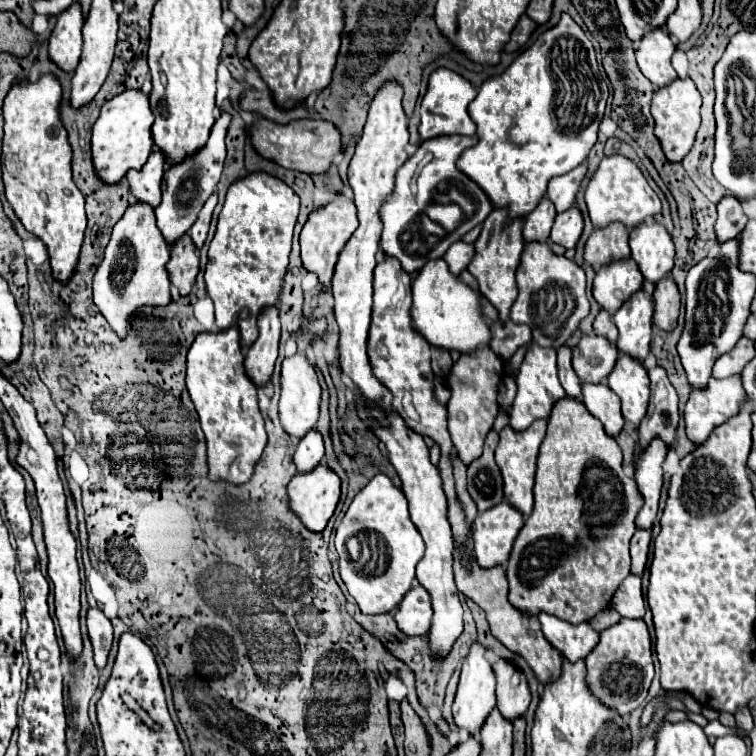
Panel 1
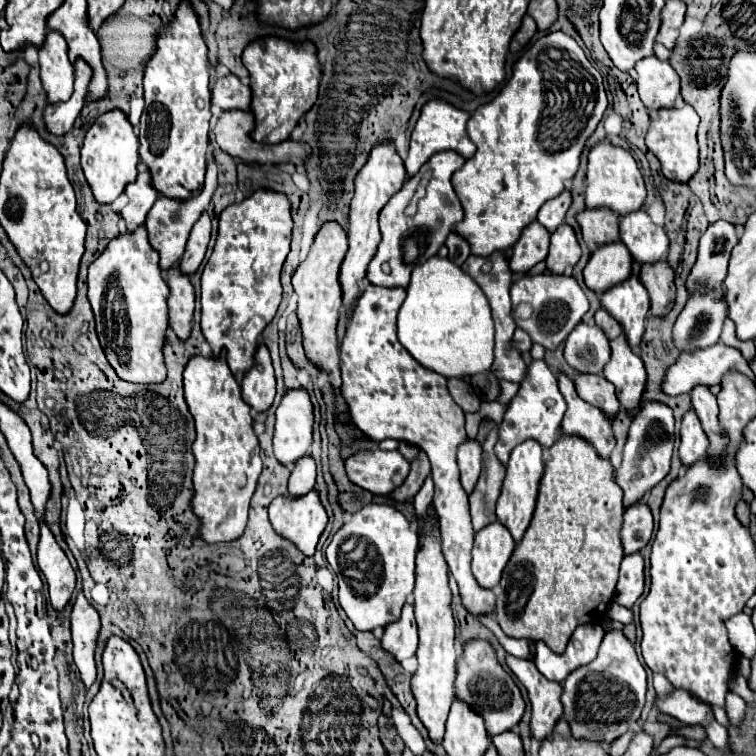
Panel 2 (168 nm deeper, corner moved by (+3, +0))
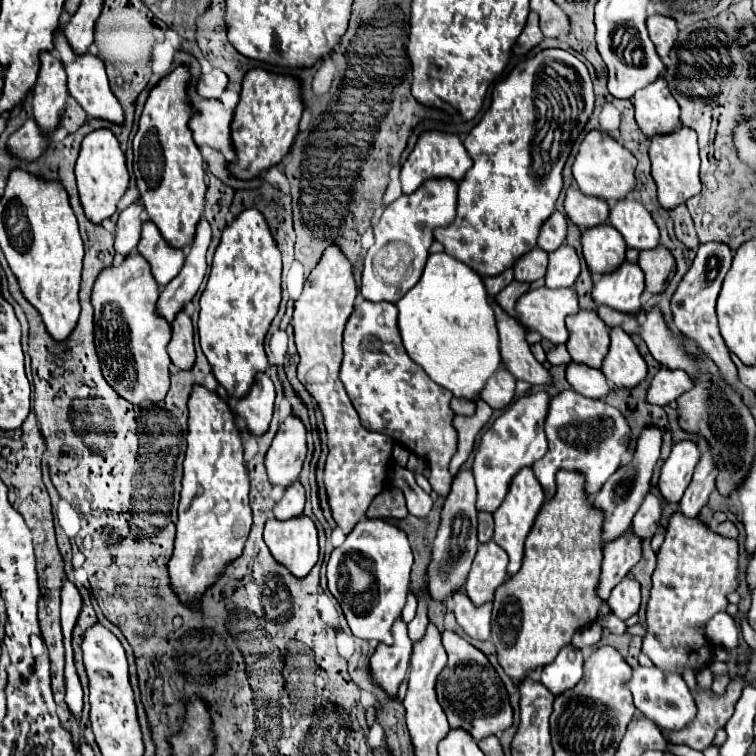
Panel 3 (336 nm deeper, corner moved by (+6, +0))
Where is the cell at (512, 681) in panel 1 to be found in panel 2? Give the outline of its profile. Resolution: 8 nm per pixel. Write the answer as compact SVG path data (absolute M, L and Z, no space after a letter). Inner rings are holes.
M471 640L463 646L463 650L465 650L465 656L457 666L457 680L455 680L457 696L459 698L463 696L465 702L475 706L475 710L479 710L483 714L489 736L515 728L515 724L523 716L525 702L523 702L519 688L511 680L511 676L501 668L493 646L487 640Z

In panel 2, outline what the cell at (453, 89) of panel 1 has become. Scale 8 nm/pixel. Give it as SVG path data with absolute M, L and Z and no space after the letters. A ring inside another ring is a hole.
M433 98L433 100L425 102L421 108L421 116L415 124L415 130L411 134L411 148L409 148L409 156L405 160L407 176L417 174L419 168L427 162L427 158L439 150L455 150L461 156L471 158L475 154L475 144L467 136L467 130L465 130L467 120L469 120L467 112L463 112L461 108L455 108L453 104L445 102L443 98Z

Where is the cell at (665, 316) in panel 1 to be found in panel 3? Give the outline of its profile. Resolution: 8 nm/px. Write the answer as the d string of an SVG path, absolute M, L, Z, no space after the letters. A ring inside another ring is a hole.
M662 244L650 250L640 250L638 266L642 268L646 276L646 290L650 294L660 294L666 288L666 282L670 278L670 272L674 272L676 262L670 250Z

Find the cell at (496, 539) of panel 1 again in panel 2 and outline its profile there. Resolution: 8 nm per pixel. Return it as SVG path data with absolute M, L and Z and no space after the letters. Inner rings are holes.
M491 522L475 534L473 576L483 588L493 588L515 548L511 532L501 522Z

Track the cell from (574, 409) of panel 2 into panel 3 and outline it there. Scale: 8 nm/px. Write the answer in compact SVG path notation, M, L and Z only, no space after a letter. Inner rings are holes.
M564 390L550 400L544 432L548 438L548 454L534 462L532 470L548 498L556 494L558 470L580 472L584 476L588 496L600 492L604 482L622 466L622 456L628 450L632 438L628 422L620 410L606 404L606 400L592 400L572 390Z

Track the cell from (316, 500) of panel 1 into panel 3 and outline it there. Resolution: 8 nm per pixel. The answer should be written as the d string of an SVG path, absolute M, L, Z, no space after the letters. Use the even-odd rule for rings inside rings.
M308 516L292 518L290 522L266 522L264 542L280 566L292 576L304 578L318 562L318 532Z

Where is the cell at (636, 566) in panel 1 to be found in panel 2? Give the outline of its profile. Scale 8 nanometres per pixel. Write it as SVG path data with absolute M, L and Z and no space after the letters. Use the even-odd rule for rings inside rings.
M641 552L627 554L621 564L621 574L617 582L617 592L615 592L615 602L623 606L633 606L635 600L643 594L645 578L643 578L643 556Z

